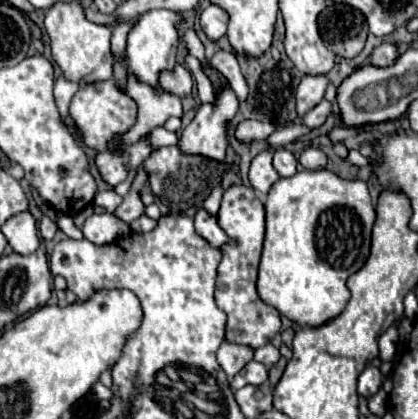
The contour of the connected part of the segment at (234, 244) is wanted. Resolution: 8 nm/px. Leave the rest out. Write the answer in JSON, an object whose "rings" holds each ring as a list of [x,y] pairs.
{"rings":[[[243,184],[229,186],[223,192],[223,202],[217,212],[217,222],[229,236],[229,244],[225,248],[225,256],[221,258],[221,272],[217,274],[215,284],[215,302],[227,314],[227,340],[235,344],[247,344],[251,348],[259,348],[279,332],[281,320],[279,312],[265,304],[257,296],[257,268],[261,260],[263,234],[265,234],[265,208],[263,202],[255,196],[255,190]]]}

